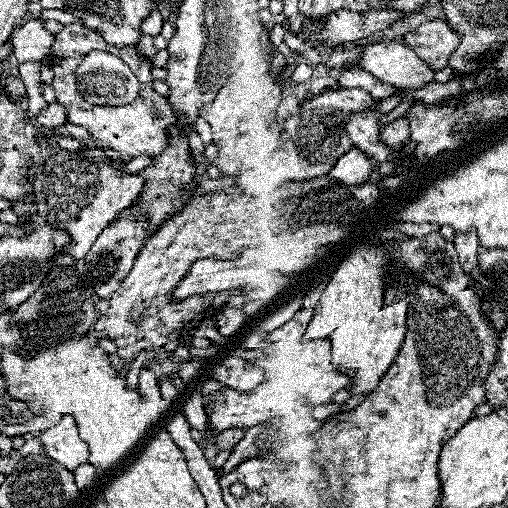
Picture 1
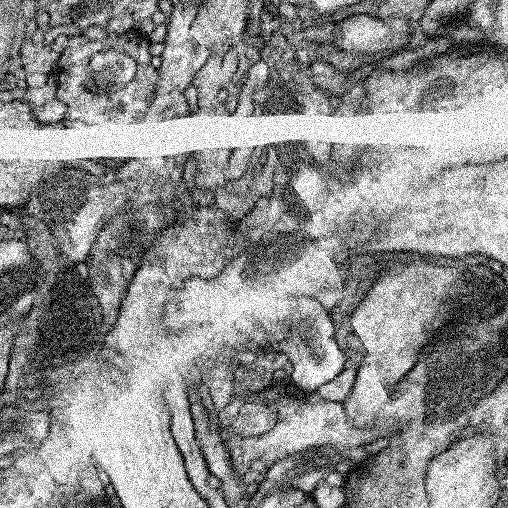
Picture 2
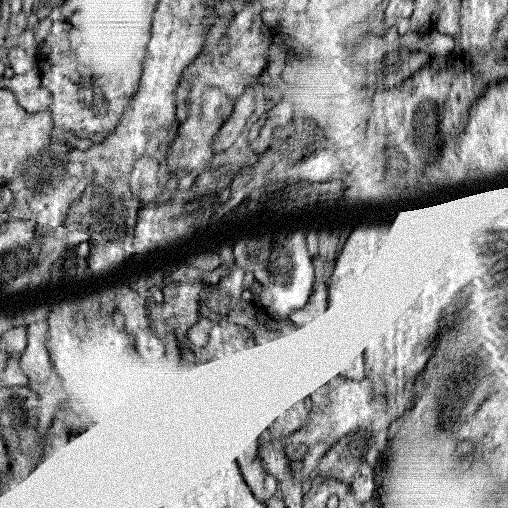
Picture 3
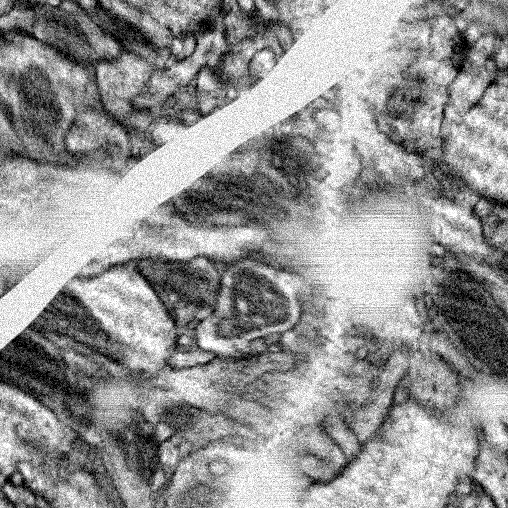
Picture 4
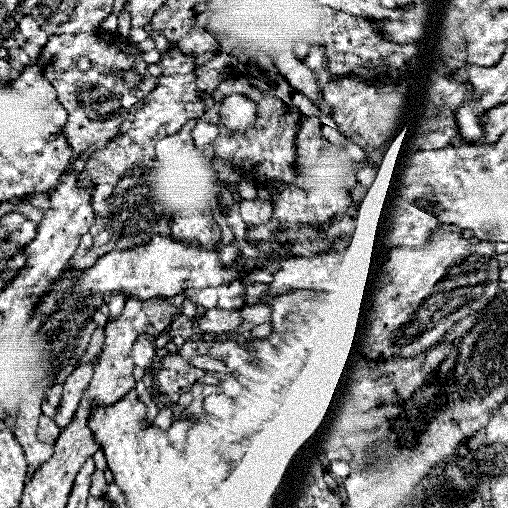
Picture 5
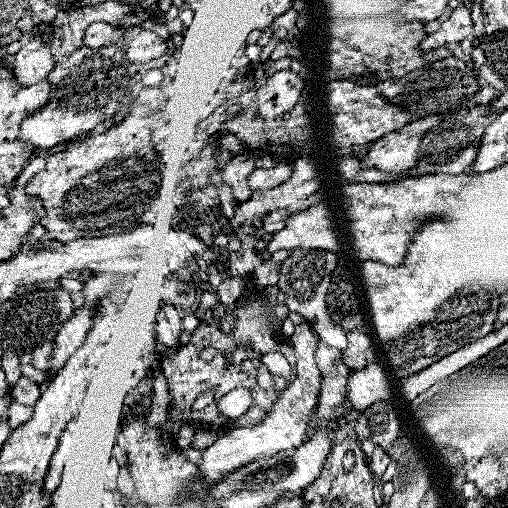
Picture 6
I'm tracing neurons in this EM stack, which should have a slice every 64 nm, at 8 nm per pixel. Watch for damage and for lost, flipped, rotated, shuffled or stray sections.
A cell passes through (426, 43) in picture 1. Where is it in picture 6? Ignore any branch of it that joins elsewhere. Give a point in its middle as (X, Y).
(453, 31)

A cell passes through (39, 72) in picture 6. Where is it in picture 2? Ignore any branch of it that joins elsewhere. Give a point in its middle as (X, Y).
(50, 113)

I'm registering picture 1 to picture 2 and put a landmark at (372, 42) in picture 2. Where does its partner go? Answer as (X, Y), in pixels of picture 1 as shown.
(405, 70)

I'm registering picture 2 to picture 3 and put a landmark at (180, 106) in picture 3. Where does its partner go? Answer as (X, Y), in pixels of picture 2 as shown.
(193, 100)

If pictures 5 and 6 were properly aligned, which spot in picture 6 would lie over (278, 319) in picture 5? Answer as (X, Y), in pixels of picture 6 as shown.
(280, 279)

